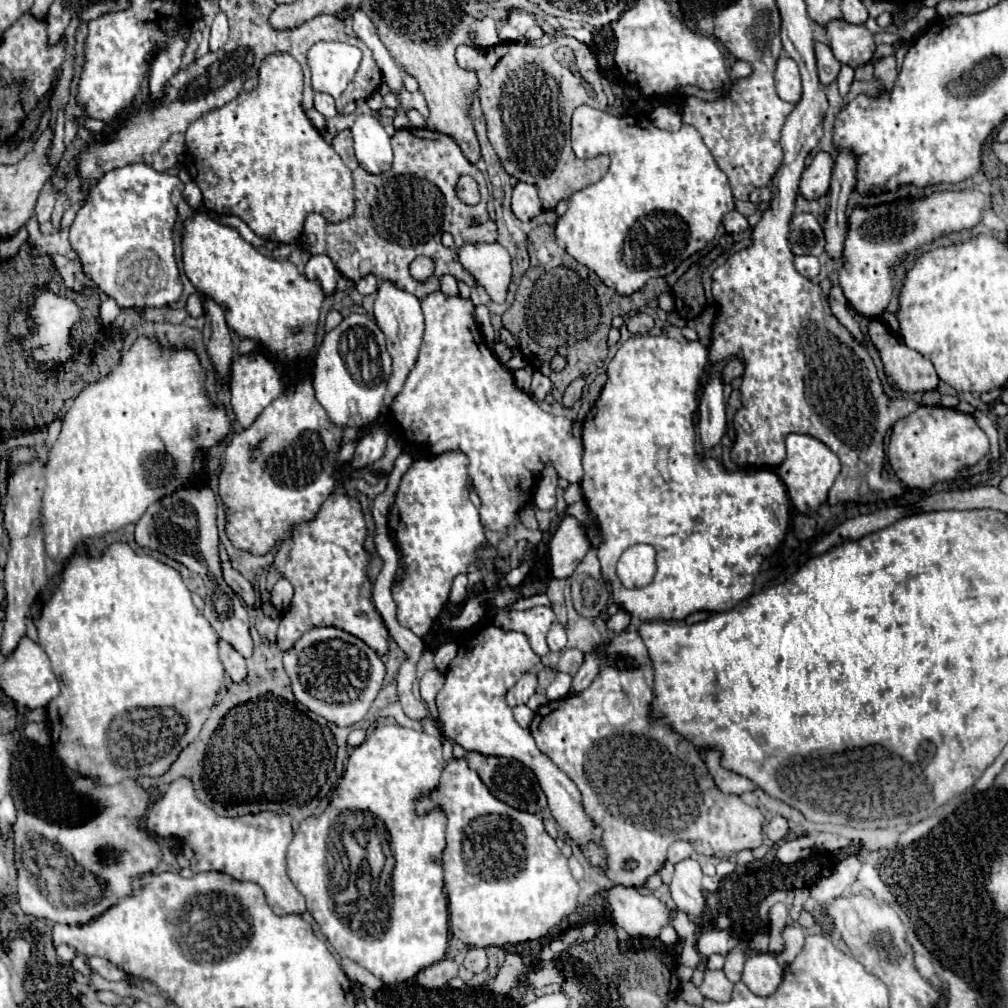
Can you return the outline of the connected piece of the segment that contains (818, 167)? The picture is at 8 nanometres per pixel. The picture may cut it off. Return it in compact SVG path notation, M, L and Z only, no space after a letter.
M818 151L814 155L814 161L802 171L798 193L808 201L820 199L822 195L826 195L826 191L830 187L830 173L832 173L830 155Z

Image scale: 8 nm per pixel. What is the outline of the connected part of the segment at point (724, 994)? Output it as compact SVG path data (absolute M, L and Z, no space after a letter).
M706 969L704 981L702 981L702 985L700 985L700 991L702 991L702 995L704 995L706 999L724 1003L724 1001L728 1001L728 999L732 997L734 983L730 983L722 971L708 971L708 969Z

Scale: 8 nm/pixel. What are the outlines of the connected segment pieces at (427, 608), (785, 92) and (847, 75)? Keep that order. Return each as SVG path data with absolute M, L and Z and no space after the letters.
M446 451L434 457L418 459L408 469L408 473L400 481L396 501L388 513L388 527L402 551L404 565L404 577L392 585L392 595L398 605L398 621L402 627L414 631L418 637L424 637L430 631L434 619L448 601L452 579L458 573L468 573L476 569L478 565L478 545L484 543L486 537L478 509L472 505L468 493L468 457L462 451Z
M782 57L778 61L774 79L776 79L776 93L782 101L788 101L792 105L800 101L802 95L800 73L798 73L798 65L790 57Z
M843 65L836 79L838 90L842 97L848 94L853 81L854 81L854 69L852 69L848 65Z

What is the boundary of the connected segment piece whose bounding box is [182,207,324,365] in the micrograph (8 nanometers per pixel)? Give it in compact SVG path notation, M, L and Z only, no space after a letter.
M200 207L182 225L182 263L192 285L200 293L212 297L224 309L226 323L240 337L258 339L262 347L282 363L302 363L312 351L324 293L318 281L308 281L302 277L290 261L276 261L262 255L258 249L246 243L234 227L222 225L204 207Z

